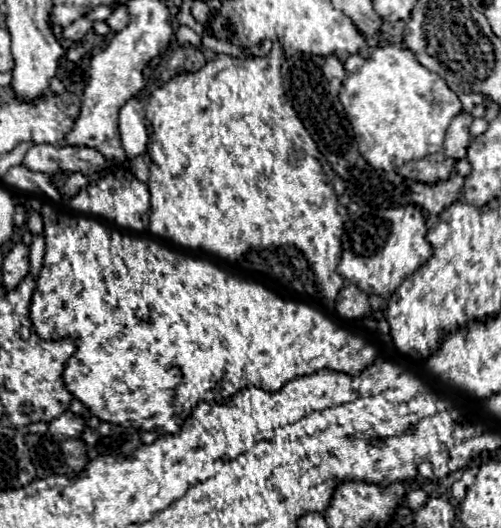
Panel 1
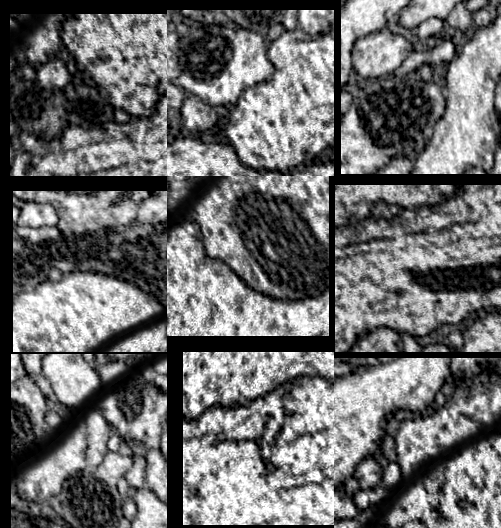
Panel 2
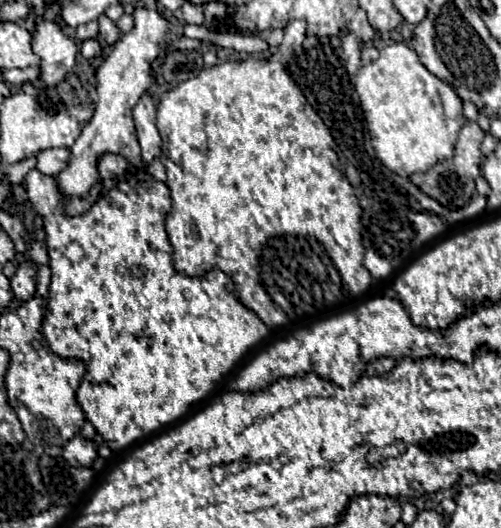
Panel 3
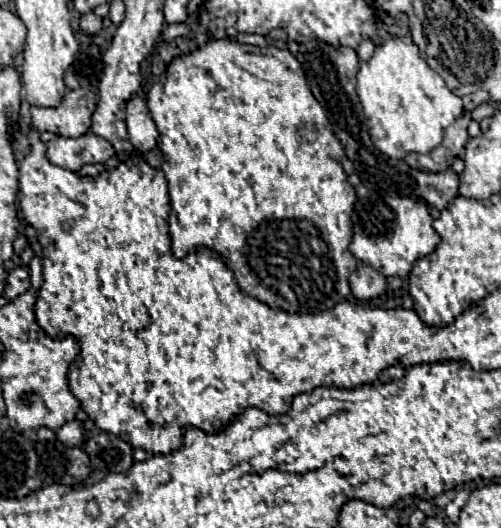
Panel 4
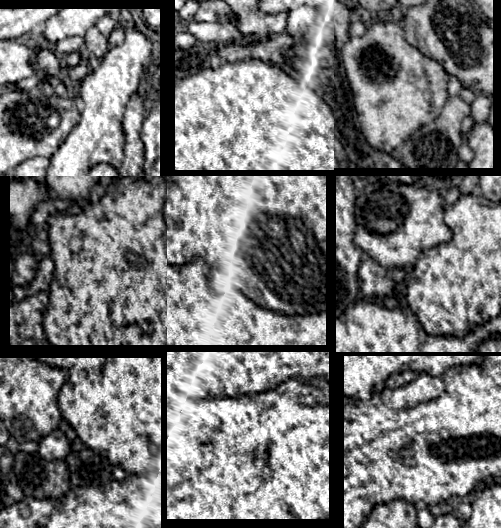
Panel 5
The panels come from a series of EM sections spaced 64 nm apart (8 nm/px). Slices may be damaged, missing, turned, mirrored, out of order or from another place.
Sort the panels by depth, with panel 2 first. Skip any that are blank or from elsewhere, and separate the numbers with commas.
2, 5, 3, 1, 4

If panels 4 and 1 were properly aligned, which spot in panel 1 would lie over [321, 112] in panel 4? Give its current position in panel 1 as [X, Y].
[310, 133]

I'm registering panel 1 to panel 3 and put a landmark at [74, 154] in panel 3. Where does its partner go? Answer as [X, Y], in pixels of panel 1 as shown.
[56, 152]

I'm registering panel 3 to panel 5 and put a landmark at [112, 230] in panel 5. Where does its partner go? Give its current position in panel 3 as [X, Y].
[112, 240]

